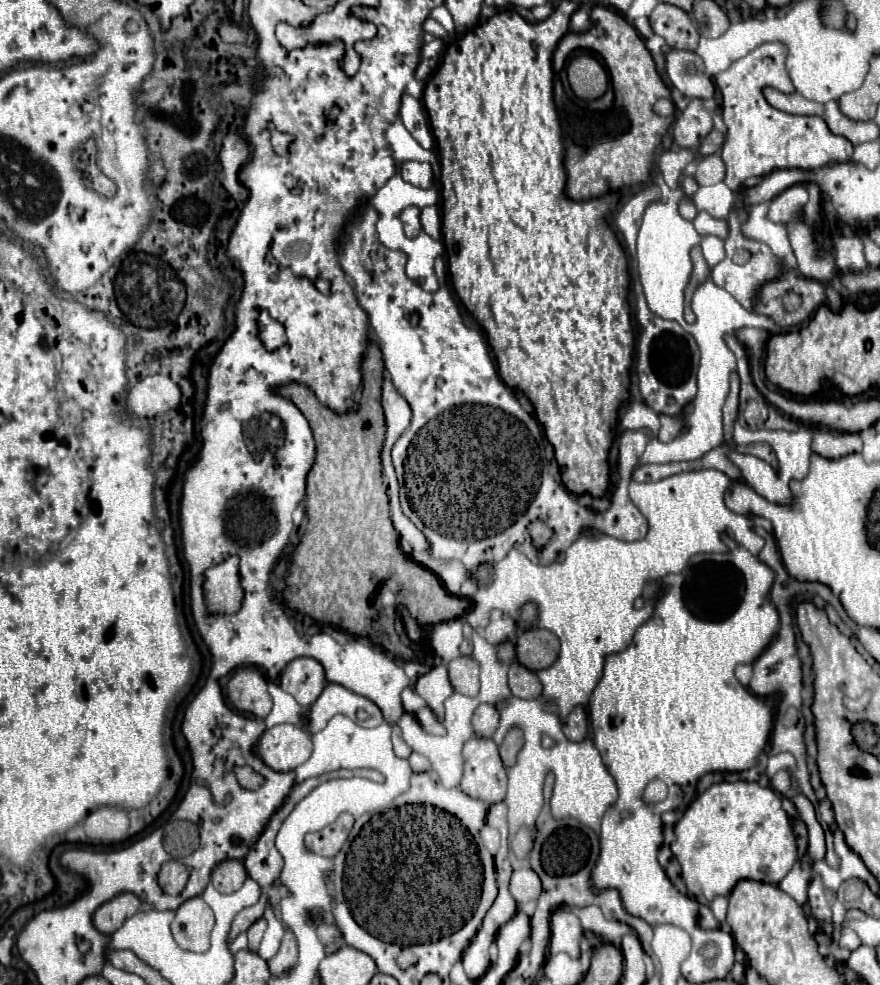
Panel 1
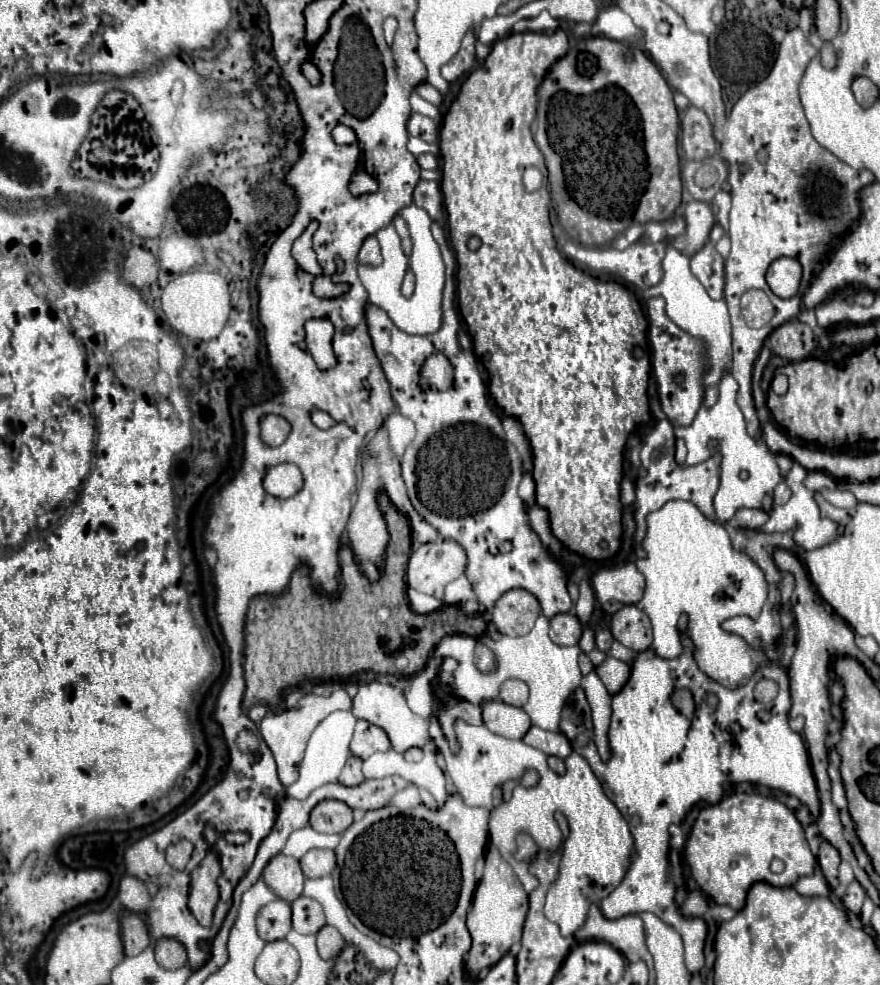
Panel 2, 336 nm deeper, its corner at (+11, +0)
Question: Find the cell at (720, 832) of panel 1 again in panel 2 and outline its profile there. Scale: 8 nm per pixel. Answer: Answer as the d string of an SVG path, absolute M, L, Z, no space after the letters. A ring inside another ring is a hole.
M735 793L731 797L723 797L717 805L709 805L701 809L691 829L685 857L699 889L705 895L709 895L715 903L727 905L735 911L739 911L745 905L745 895L753 883L763 881L775 887L791 887L799 877L813 875L815 871L815 855L811 853L805 841L803 827L799 825L793 811L775 799L767 799L763 795L747 795L747 793ZM773 859L779 859L785 863L785 869L781 873L771 873Z

